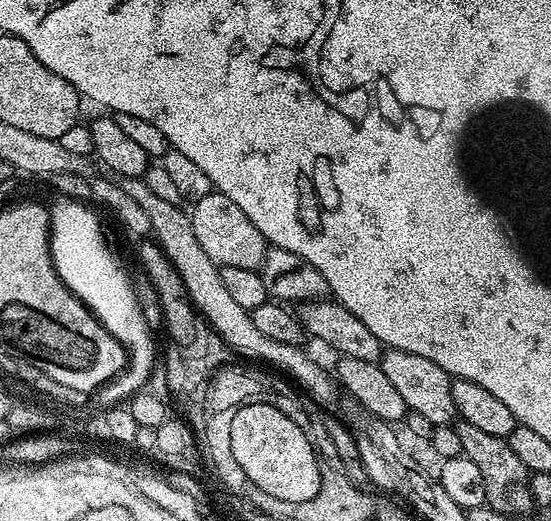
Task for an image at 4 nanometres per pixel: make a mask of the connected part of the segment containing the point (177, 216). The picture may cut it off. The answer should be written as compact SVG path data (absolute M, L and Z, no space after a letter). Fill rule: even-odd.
M148 199L147 210L144 210L145 216L149 218L151 234L154 241L157 242L166 256L172 259L178 275L181 276L181 283L184 284L185 292L188 294L188 300L191 301L195 309L210 323L212 329L223 338L224 344L231 352L240 350L243 354L248 354L248 359L254 360L259 364L266 364L284 375L290 376L296 383L300 382L317 401L323 406L331 406L341 395L340 387L336 379L318 362L315 358L310 358L306 354L304 347L294 346L293 344L282 343L275 340L273 336L265 336L251 319L251 315L241 304L237 304L231 297L230 292L225 289L225 283L221 280L221 268L209 260L208 254L202 250L201 244L191 246L191 250L179 250L179 254L171 255L173 250L177 250L177 240L185 246L183 238L195 236L190 220L190 215L183 210L180 205L173 205L169 200Z

